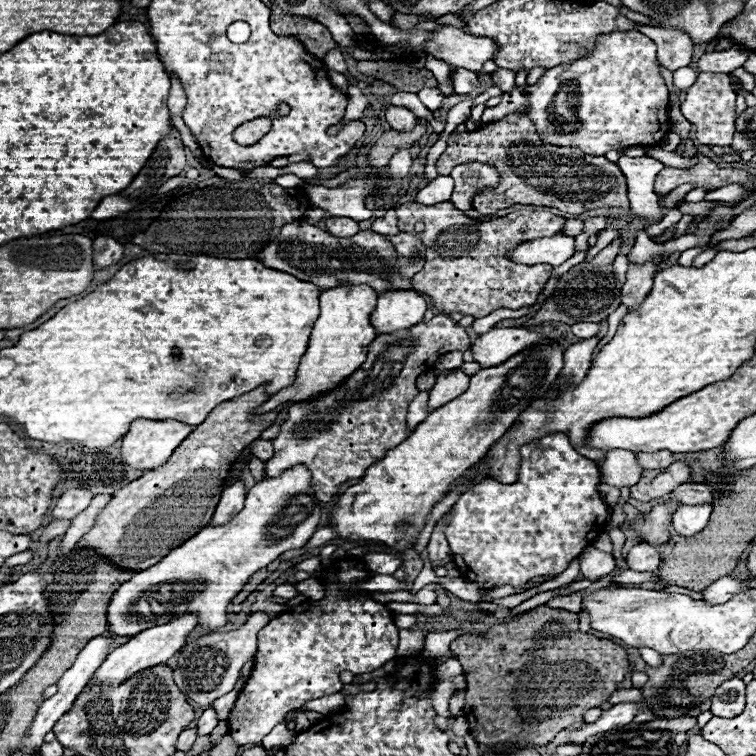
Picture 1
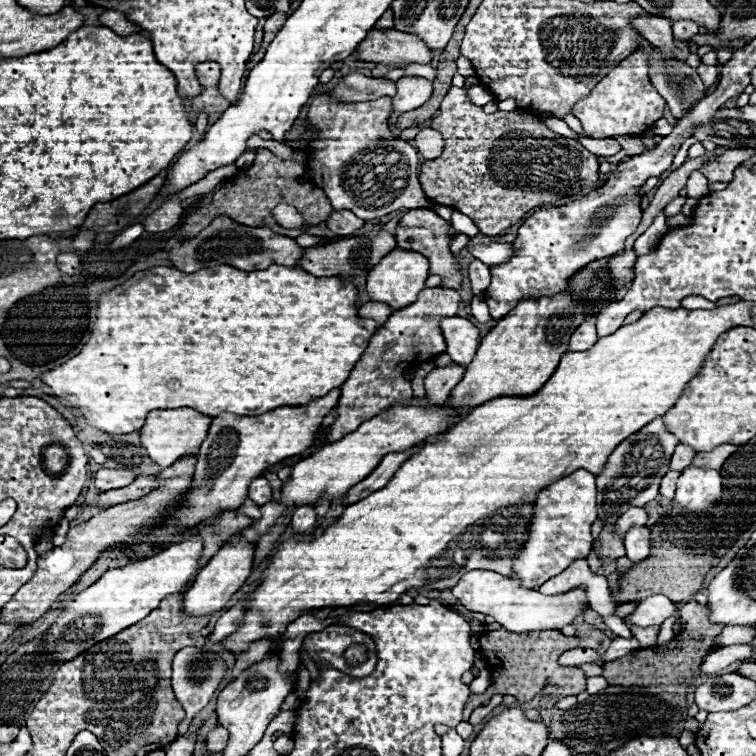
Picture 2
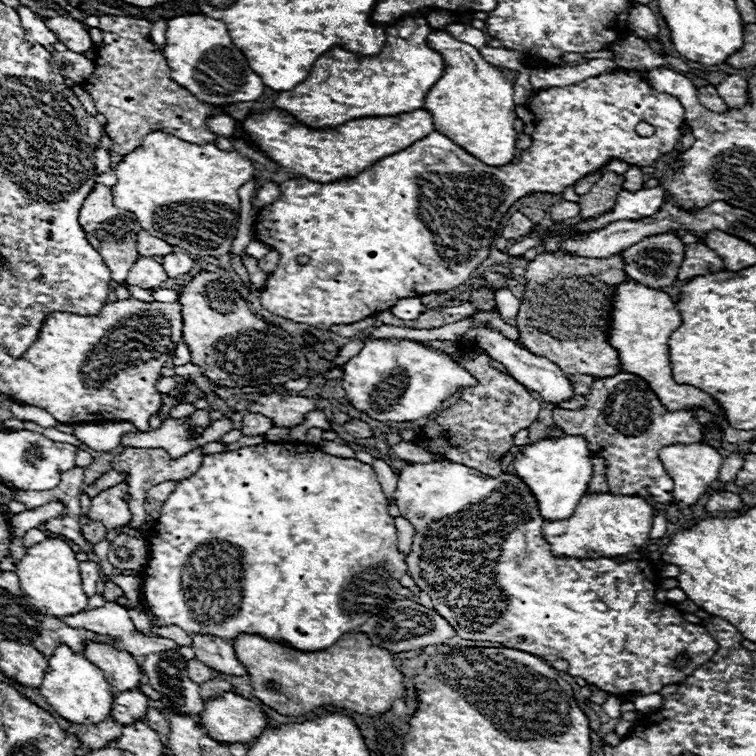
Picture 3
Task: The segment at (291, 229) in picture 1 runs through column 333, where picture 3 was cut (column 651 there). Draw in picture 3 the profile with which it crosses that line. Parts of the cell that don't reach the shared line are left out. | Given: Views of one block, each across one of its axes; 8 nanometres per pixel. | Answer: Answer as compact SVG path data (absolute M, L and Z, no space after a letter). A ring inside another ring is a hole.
M676 232L654 234L622 252L626 274L648 286L666 288L676 282L684 262L684 242Z

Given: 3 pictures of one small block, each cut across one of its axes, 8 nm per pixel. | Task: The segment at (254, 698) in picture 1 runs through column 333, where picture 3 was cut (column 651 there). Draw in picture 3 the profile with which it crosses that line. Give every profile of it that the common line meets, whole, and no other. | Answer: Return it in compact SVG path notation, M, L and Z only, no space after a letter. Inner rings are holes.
M442 460L442 462L428 462L428 464L408 464L404 470L400 470L396 486L398 486L396 492L394 492L396 506L400 508L400 514L412 522L412 526L416 530L416 536L414 536L414 542L412 542L412 552L406 556L408 574L414 578L416 586L432 598L434 610L454 626L458 636L462 636L466 640L500 642L504 648L516 648L516 650L534 654L534 656L538 656L546 662L564 658L570 664L570 676L582 676L588 684L594 684L600 690L604 690L608 694L616 694L616 696L626 694L626 692L656 694L666 684L680 684L694 670L698 670L704 662L708 662L708 658L712 658L712 654L718 650L718 644L704 630L704 626L688 624L674 606L668 606L668 604L658 602L654 598L654 592L656 592L654 578L656 576L652 572L650 578L648 578L644 574L644 570L640 570L640 568L646 568L646 562L640 564L640 560L628 560L624 564L618 564L614 558L598 558L598 560L560 560L560 558L554 558L550 554L548 542L542 536L544 520L540 516L536 500L534 500L532 492L528 490L528 486L518 476L502 474L498 478L490 478L490 476L484 476L476 470L470 470L464 464ZM680 652L686 652L688 658L690 658L688 666L682 668L682 670L672 666L672 660Z

